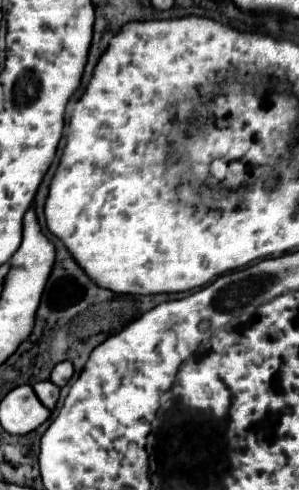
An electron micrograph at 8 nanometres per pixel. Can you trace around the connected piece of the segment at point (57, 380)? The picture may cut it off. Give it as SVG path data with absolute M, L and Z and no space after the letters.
M65 361L65 363L59 363L59 365L53 369L51 381L53 381L55 385L63 387L63 385L71 379L71 375L73 375L73 365L71 365L69 361Z

